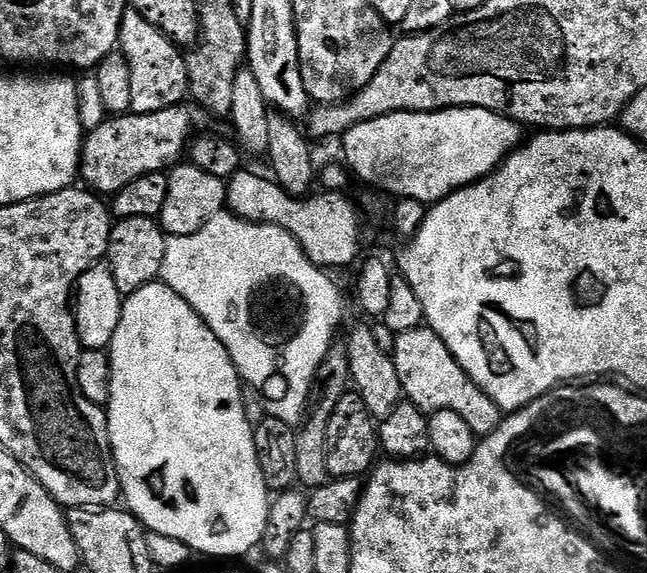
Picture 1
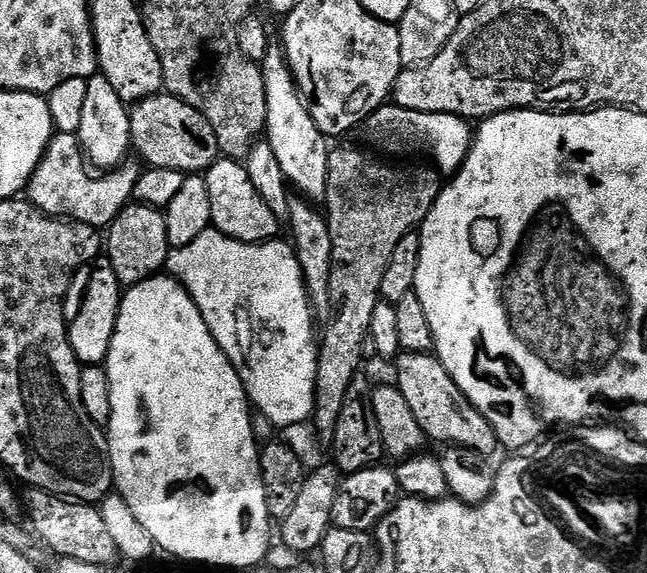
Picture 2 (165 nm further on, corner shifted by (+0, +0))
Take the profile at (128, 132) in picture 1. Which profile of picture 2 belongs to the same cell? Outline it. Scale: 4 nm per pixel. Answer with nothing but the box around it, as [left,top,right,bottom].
[26,132,141,230]

